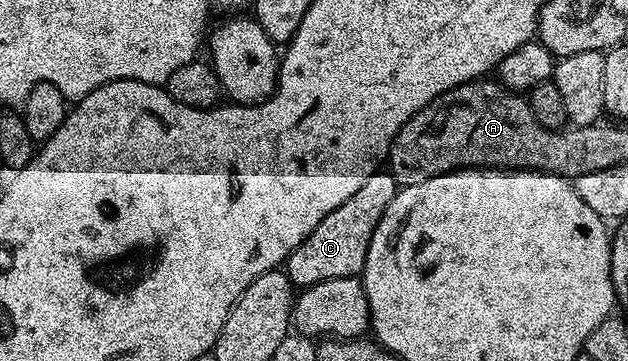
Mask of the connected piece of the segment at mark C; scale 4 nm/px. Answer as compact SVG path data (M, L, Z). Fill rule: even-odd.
M378 169L372 177L368 177L368 181L364 181L364 185L360 185L360 189L356 189L356 193L352 193L352 197L348 197L348 201L344 201L344 205L332 209L332 213L328 213L328 217L324 217L324 221L320 221L320 225L316 225L316 229L312 229L306 240L286 258L284 270L295 288L305 289L320 281L332 281L336 277L361 276L372 233L376 233L376 225L380 225L384 209L392 205L392 197L396 197L399 189L398 182L390 176L389 170Z

